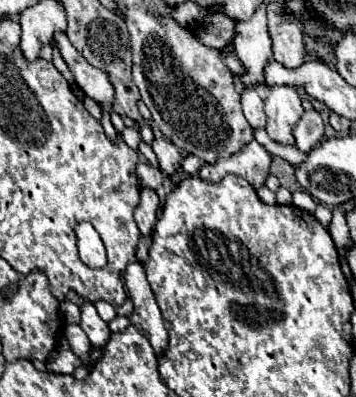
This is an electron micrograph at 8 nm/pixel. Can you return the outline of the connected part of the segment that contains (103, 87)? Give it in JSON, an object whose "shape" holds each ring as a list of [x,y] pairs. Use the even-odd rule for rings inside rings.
{"shape":[[[55,32],[53,34],[53,44],[59,48],[63,60],[67,62],[71,74],[75,76],[77,86],[95,102],[99,102],[101,106],[109,106],[113,100],[113,88],[111,82],[107,80],[105,72],[99,72],[99,68],[91,66],[69,42],[65,32]]]}

